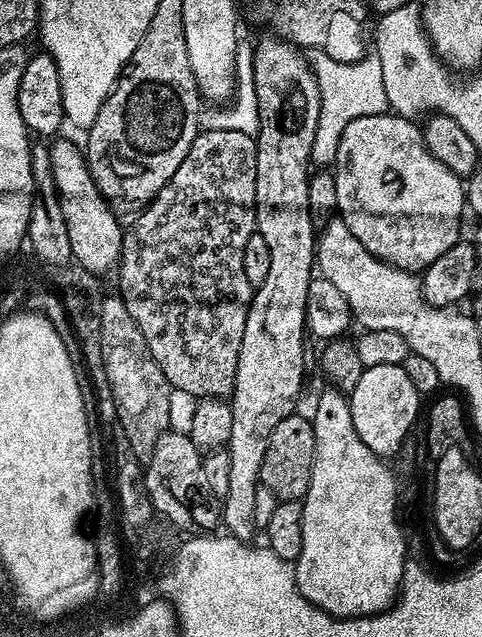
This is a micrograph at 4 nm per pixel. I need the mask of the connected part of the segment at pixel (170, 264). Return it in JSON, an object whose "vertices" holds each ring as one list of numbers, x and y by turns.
{"vertices":[[214,129,213,131,201,130,192,143,190,153,178,165,174,177,158,192,151,196,148,208,137,217,124,232,122,241,122,253,120,254,120,275,119,298,124,300,126,309,130,309,130,317,138,321,138,329,142,329,142,337,146,337,146,345,158,361,162,373,166,373,166,381,173,388,177,387,186,393,196,396,197,400,202,399,224,399,231,396,234,389,234,381,238,373,238,349,242,349,242,332,246,329,246,313,252,300,254,288,246,279,243,268,243,253,246,243,250,240,253,232,256,231,256,202,254,201,254,185,256,184,256,141,255,138,241,131,230,129]]}

